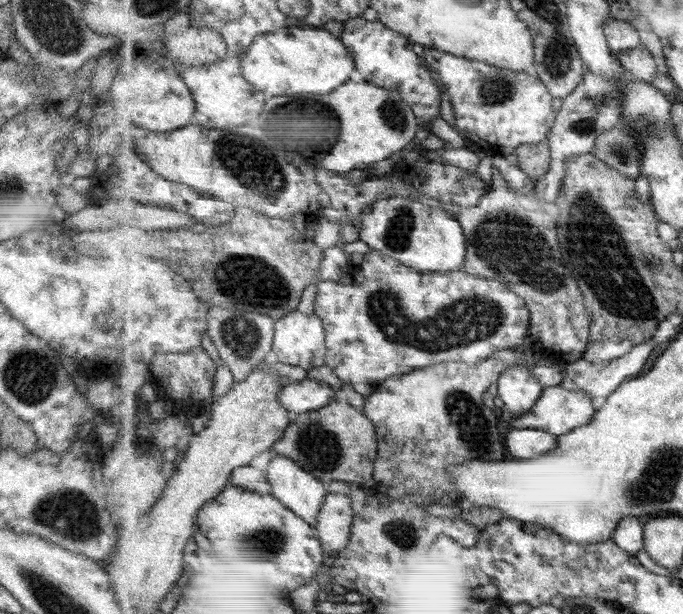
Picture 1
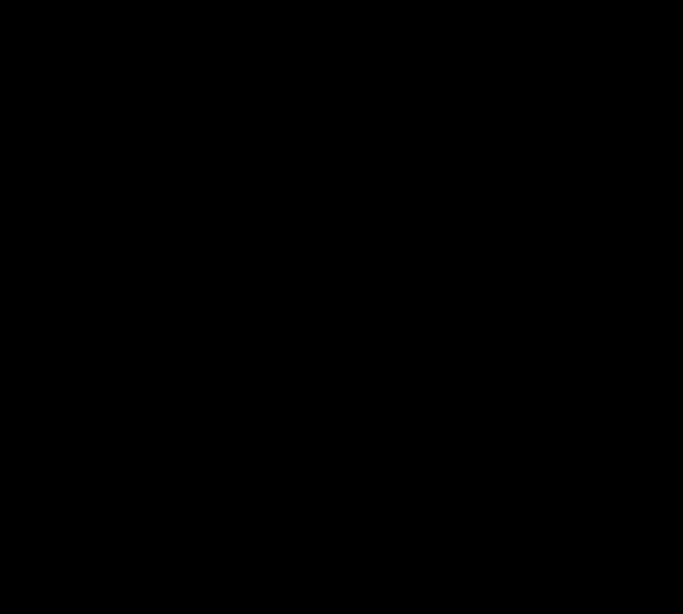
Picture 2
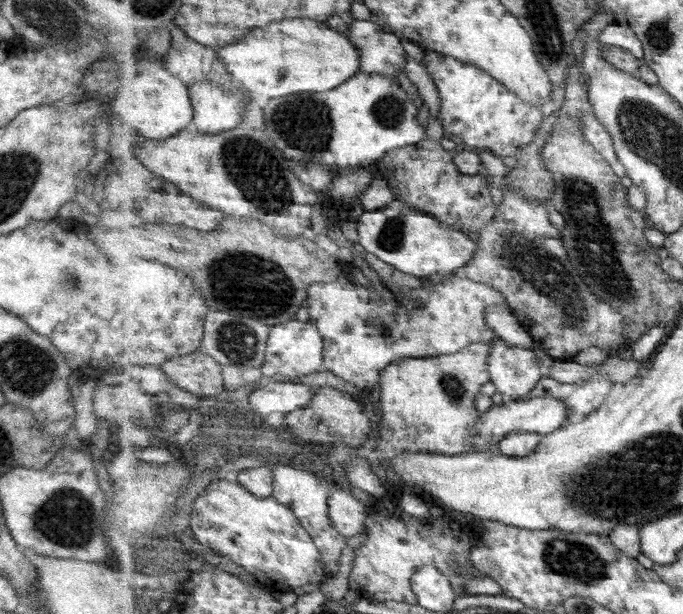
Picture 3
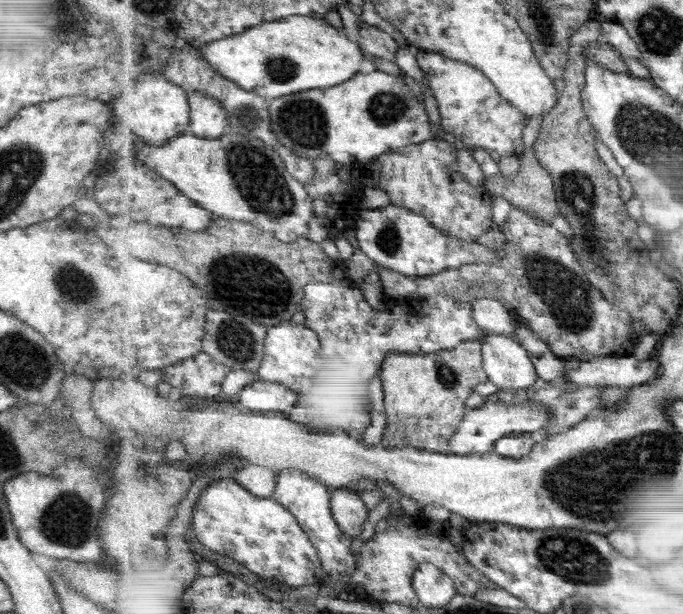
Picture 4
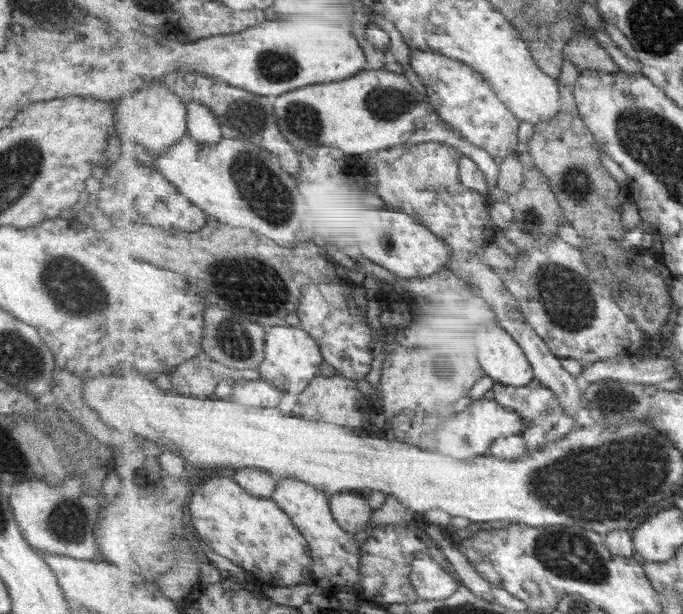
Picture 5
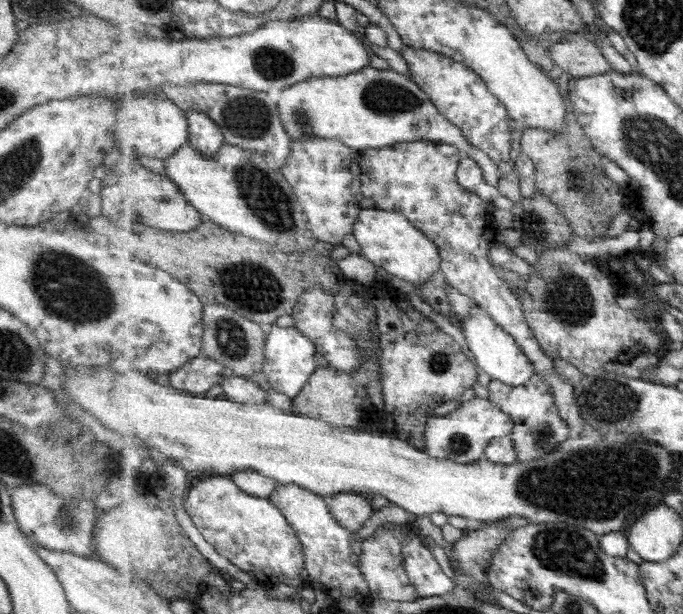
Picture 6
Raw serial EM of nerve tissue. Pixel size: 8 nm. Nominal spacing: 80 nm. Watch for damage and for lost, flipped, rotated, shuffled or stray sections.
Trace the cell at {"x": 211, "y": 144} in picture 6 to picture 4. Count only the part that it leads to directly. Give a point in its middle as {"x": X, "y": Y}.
{"x": 209, "y": 121}

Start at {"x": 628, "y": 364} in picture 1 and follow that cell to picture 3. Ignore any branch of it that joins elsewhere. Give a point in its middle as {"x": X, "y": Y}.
{"x": 585, "y": 399}

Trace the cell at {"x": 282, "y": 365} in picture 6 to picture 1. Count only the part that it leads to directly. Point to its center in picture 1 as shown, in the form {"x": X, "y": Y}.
{"x": 301, "y": 340}

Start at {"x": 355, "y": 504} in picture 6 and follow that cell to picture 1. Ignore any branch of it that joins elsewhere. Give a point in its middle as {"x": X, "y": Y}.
{"x": 335, "y": 525}

